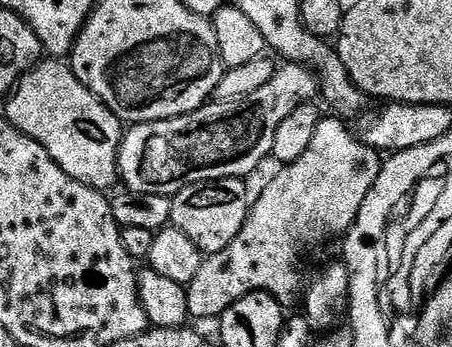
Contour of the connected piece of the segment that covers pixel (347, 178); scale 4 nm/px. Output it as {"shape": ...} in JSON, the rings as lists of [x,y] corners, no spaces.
{"shape":[[[336,115],[322,116],[307,151],[303,151],[303,155],[289,165],[278,168],[278,173],[266,183],[265,190],[258,197],[256,194],[243,223],[243,231],[239,231],[239,235],[235,235],[235,239],[223,251],[210,253],[202,260],[195,279],[191,279],[187,286],[190,318],[220,318],[231,303],[248,293],[270,293],[282,307],[290,307],[296,301],[298,304],[303,289],[303,281],[301,285],[301,277],[297,274],[301,256],[312,245],[321,245],[332,237],[337,239],[348,233],[359,214],[359,207],[363,207],[363,199],[367,199],[367,191],[371,191],[375,179],[379,179],[383,164],[382,154],[365,144],[358,134],[356,137],[345,125],[348,124]]]}

